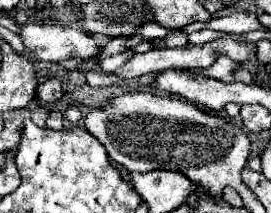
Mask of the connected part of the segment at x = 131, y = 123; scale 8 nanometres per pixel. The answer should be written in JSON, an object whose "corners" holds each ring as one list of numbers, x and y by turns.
{"corners":[[127,93,111,99,105,109,91,111,83,125,105,145,109,159,133,171,171,169,187,175,193,183,219,197,223,187,239,189,241,169,247,163,249,139,233,123,207,115,181,99,151,93]]}

